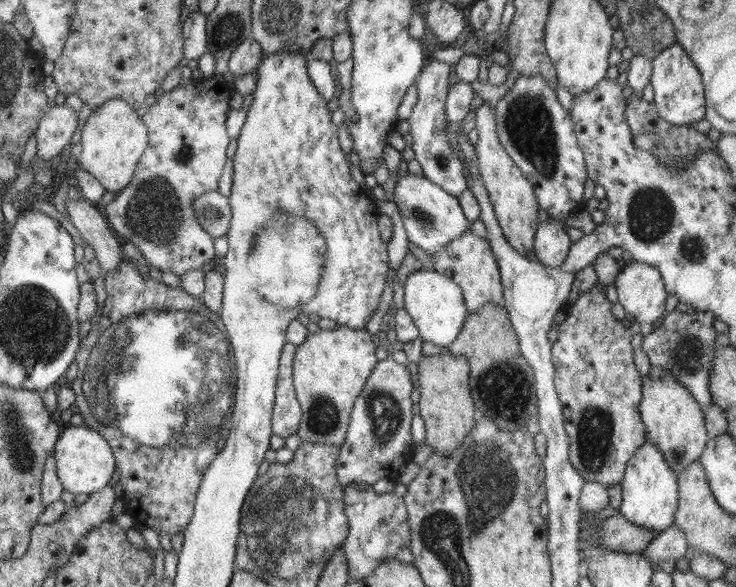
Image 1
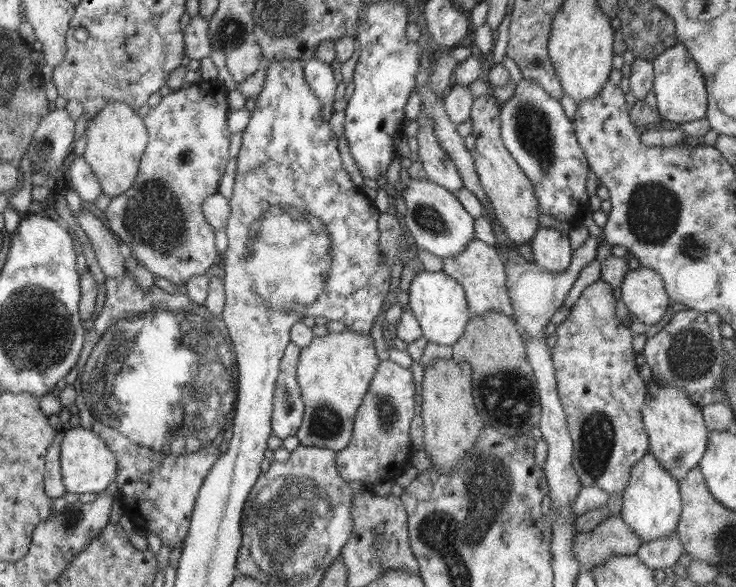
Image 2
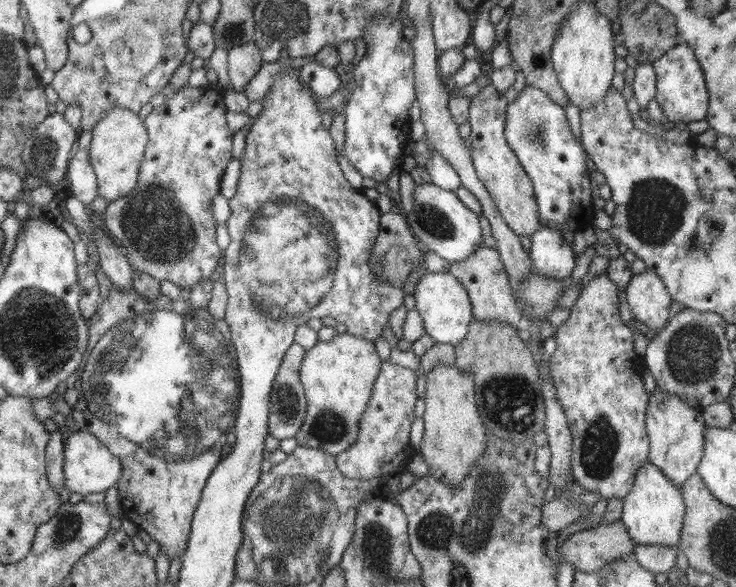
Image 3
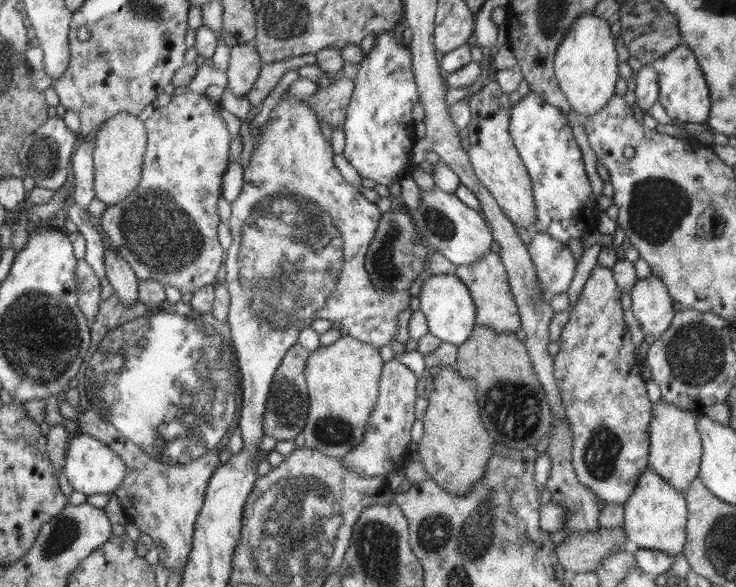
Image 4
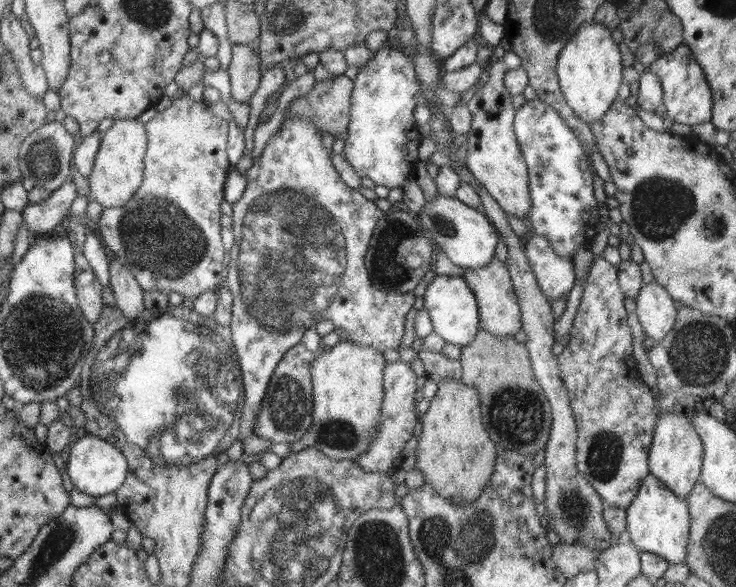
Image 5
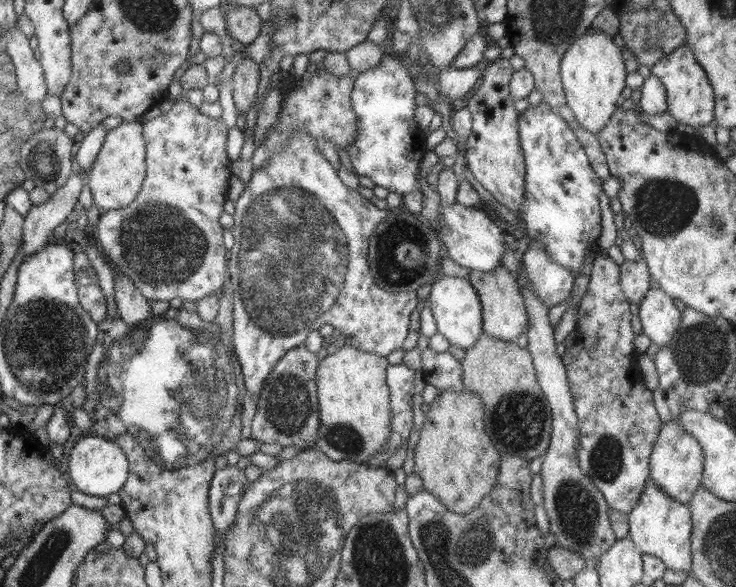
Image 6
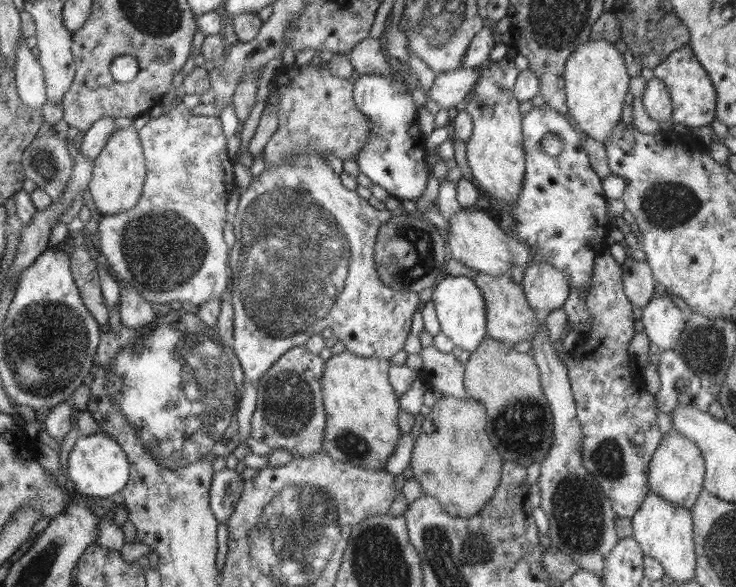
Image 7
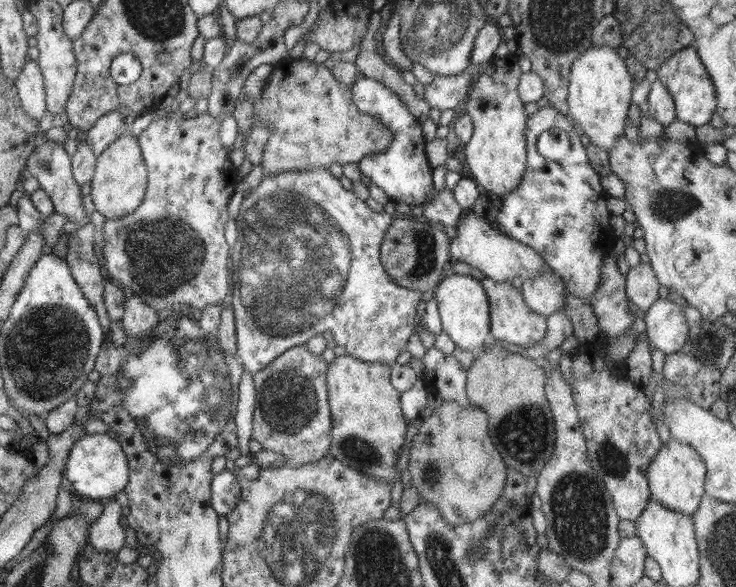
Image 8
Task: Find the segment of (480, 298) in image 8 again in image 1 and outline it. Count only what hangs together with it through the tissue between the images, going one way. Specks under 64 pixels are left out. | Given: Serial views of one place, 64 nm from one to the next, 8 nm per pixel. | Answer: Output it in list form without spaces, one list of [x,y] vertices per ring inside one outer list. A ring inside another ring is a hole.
[[[424,268],[408,276],[403,288],[404,309],[419,330],[419,337],[438,346],[452,344],[470,314],[461,288],[446,275]]]

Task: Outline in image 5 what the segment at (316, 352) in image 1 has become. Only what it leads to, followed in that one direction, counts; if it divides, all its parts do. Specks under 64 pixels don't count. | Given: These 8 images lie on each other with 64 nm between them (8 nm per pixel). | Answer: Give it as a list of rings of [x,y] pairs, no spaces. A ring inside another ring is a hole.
[[[349,338],[340,340],[335,346],[314,357],[311,366],[311,385],[313,392],[312,424],[307,434],[299,441],[290,444],[290,453],[308,448],[316,448],[325,456],[336,460],[358,460],[360,454],[368,452],[369,444],[377,433],[381,419],[381,404],[384,398],[383,370],[385,367],[383,353],[372,347],[362,346]]]

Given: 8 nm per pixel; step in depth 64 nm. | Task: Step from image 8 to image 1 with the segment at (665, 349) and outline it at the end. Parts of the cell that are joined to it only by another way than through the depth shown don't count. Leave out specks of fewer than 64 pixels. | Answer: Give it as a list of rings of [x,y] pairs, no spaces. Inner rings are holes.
[[[638,261],[623,264],[616,277],[615,286],[618,293],[618,302],[624,307],[626,314],[632,314],[636,321],[647,329],[665,314],[666,292],[664,281],[660,272],[649,264]]]

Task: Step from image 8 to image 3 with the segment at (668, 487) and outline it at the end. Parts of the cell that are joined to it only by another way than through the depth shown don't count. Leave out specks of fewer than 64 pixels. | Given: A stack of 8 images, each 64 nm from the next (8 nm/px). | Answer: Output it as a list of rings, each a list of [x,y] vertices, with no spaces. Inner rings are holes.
[[[658,393],[656,398],[650,398],[646,407],[645,427],[649,438],[649,460],[655,464],[678,488],[682,488],[684,481],[697,472],[698,465],[704,453],[705,422],[703,413],[690,408],[679,396]]]

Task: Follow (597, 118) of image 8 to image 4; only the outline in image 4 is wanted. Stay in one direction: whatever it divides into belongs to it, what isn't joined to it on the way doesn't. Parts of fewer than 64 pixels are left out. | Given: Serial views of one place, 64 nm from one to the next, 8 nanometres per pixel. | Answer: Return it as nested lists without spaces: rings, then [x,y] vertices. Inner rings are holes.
[[[593,13],[580,15],[556,48],[553,60],[556,80],[567,101],[582,118],[592,116],[605,108],[608,99],[616,92],[618,53],[610,25]]]

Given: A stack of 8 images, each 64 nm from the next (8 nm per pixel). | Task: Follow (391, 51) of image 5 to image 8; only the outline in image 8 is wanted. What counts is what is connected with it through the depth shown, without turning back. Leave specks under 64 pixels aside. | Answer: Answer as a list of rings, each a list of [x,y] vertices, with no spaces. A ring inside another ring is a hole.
[[[363,77],[351,86],[354,104],[360,112],[378,119],[393,132],[392,142],[385,151],[376,151],[364,156],[358,163],[360,171],[370,182],[382,189],[391,202],[419,206],[432,198],[433,168],[428,162],[425,144],[427,143],[421,123],[409,111],[407,104],[384,83]]]

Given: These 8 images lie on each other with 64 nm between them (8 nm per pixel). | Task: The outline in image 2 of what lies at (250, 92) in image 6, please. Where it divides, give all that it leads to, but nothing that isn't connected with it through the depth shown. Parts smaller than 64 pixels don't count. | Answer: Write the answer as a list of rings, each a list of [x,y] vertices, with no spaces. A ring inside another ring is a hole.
[[[254,41],[244,42],[226,55],[226,68],[231,72],[237,84],[254,74],[263,59],[261,48]]]

